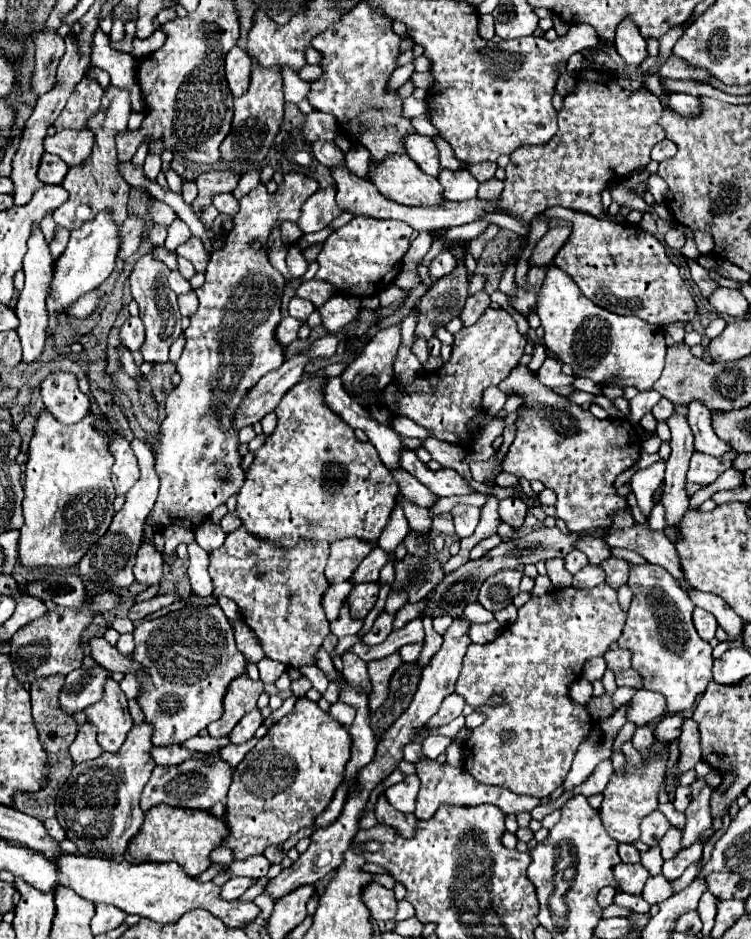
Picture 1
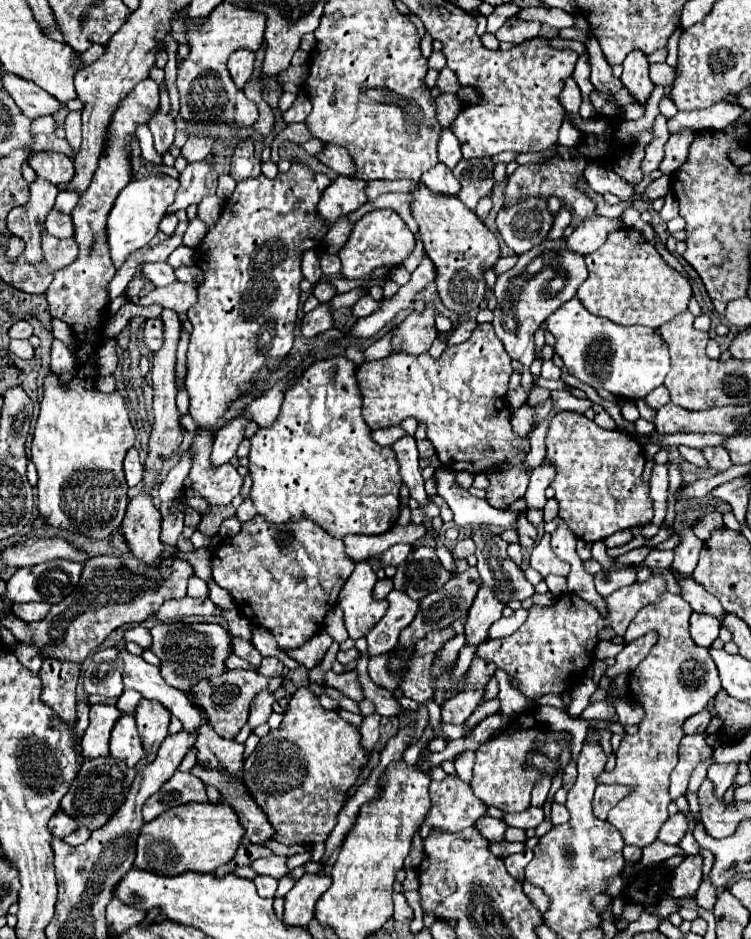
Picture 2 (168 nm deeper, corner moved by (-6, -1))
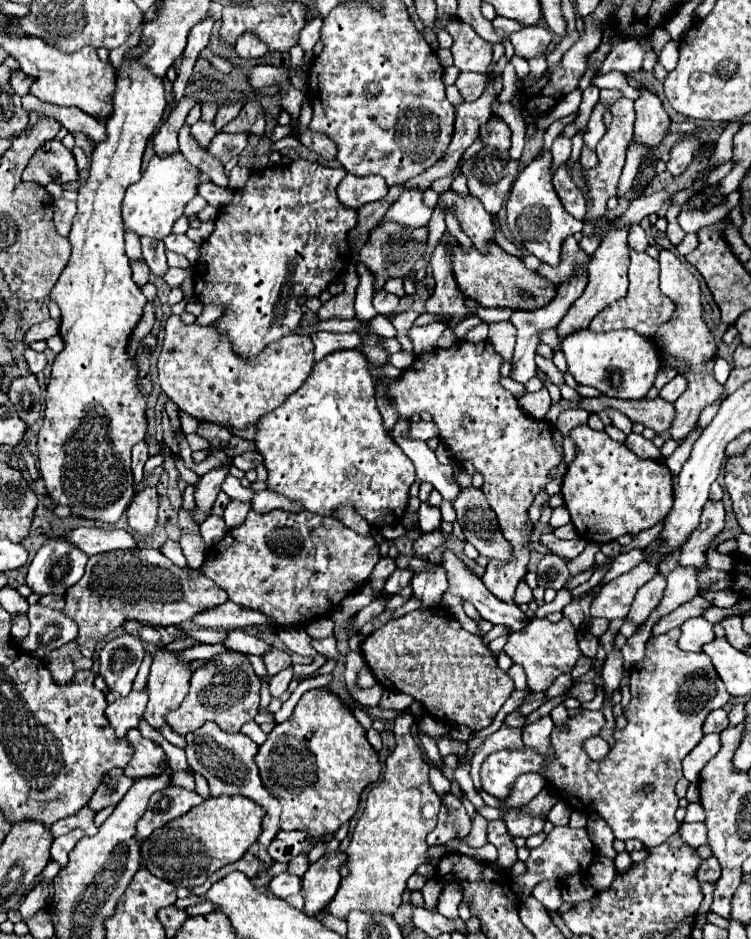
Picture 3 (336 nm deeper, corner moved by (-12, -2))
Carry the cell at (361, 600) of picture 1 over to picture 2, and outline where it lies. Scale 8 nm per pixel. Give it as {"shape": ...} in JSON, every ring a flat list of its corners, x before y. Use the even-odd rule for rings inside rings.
{"shape":[[380,579,380,581,376,581,372,595,374,595,374,599,382,601,382,599,386,599,386,595,390,591,392,591,392,579]]}

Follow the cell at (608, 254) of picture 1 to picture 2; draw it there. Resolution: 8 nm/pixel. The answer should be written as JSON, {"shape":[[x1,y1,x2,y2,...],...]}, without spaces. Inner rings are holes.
{"shape":[[634,229,612,231,600,249,586,255,586,267,588,277,582,287,578,287,576,297,594,315,612,319,620,325,646,325,658,329,682,311,688,311,692,297,688,279,672,269]]}

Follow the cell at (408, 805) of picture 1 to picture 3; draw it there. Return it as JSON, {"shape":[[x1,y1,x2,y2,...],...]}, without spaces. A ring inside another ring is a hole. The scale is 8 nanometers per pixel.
{"shape":[[402,714,394,720,392,732,396,748,386,758,382,782,370,790,364,814,352,832,352,842,346,850,350,858,350,876,342,880,336,896,328,904,328,912,336,918,346,918,350,910,378,910,394,914,402,904,408,878,418,866,428,862,426,836,436,828,436,816,442,800,430,786,430,766,414,742,410,730,412,724,414,718,410,714]]}

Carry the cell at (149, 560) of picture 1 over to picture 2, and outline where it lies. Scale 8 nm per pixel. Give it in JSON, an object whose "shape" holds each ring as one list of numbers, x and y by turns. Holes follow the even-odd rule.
{"shape":[[140,493,128,503,126,517,122,521,122,531,132,555,146,567,156,565,162,559,160,523,162,515,154,507,150,495]]}

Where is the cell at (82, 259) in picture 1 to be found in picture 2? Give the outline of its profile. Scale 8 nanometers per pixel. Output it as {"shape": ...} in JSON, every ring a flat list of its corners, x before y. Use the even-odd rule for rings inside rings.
{"shape":[[148,177,130,181,124,191,116,197,114,207,108,215,106,225,106,241,110,247,110,259,114,263,114,269,118,271,130,253,142,249,150,243,150,239,158,233,160,219,164,217,168,205,174,201,174,193,178,189,178,179,172,177]]}

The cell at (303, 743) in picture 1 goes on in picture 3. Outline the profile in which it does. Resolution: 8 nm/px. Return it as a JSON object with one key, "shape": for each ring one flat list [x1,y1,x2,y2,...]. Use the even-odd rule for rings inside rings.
{"shape":[[316,688,302,694,292,716,286,722,276,724,276,728,268,734,268,740,260,746,256,764,266,790,282,804,282,830,304,830,312,838,332,836,344,822,348,822,358,810,362,790,380,776,378,754,366,740,366,730,354,718,352,710,326,688]]}

